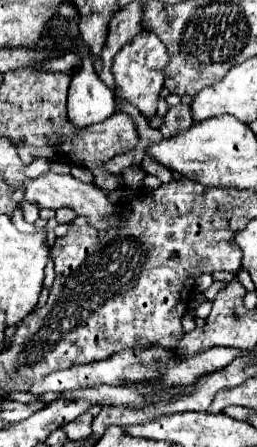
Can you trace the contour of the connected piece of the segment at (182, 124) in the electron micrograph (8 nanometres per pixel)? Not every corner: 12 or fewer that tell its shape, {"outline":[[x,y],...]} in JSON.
{"outline":[[188,105],[170,107],[160,133],[172,137],[194,123]]}

